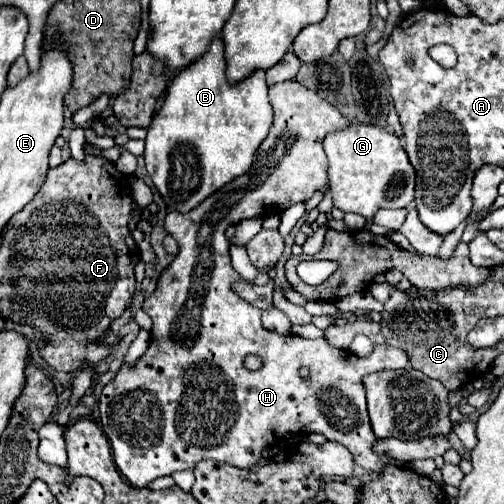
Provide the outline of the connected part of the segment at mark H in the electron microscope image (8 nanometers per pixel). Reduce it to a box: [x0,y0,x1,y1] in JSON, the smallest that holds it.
[101,80,411,488]

